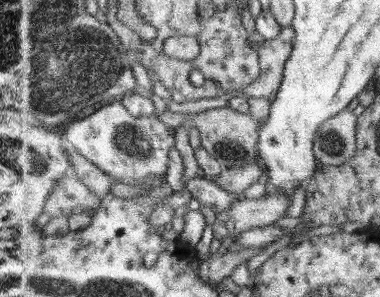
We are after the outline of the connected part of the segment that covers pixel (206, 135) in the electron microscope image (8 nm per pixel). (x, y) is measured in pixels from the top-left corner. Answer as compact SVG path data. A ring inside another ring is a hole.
M229 106L218 109L210 109L198 114L185 117L185 123L188 126L198 129L201 144L221 163L228 163L229 168L235 168L236 163L242 166L258 161L258 139L260 139L260 130L263 127L258 119L252 115L244 115L240 111L234 111Z

